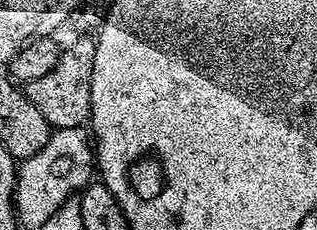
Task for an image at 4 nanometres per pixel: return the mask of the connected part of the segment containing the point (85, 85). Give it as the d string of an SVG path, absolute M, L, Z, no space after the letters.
M90 34L73 41L60 52L60 63L46 73L46 77L38 77L38 81L23 84L24 96L32 102L34 109L46 117L49 127L84 127L89 122L92 106L90 105L90 81L94 73L95 38Z

